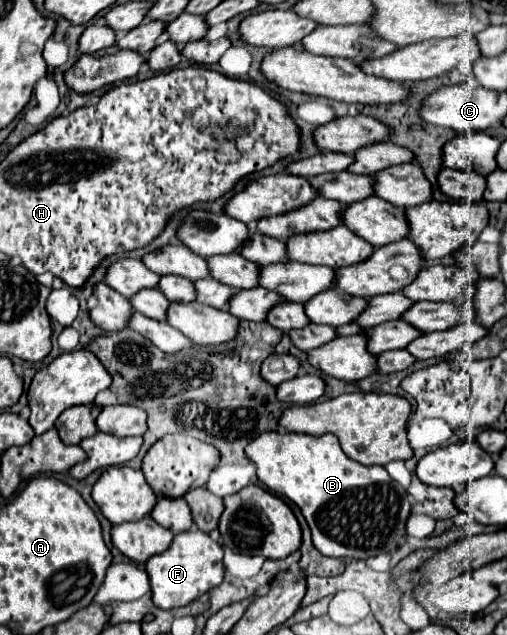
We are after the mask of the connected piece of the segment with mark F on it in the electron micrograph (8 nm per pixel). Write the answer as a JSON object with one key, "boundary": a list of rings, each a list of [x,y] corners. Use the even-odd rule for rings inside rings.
{"boundary":[[[188,530],[188,532],[176,534],[166,552],[156,554],[146,562],[154,604],[160,606],[162,610],[178,608],[178,606],[190,604],[200,594],[206,594],[208,590],[216,588],[224,578],[222,556],[224,556],[222,546],[200,530],[196,532]]]}

